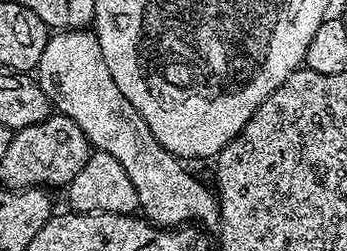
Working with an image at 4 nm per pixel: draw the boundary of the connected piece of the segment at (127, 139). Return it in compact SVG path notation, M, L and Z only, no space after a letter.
M61 29L50 34L43 57L37 62L35 78L50 104L83 129L90 148L111 153L127 169L127 177L131 177L131 185L139 193L139 208L154 227L181 229L192 219L202 219L213 226L220 222L220 204L210 184L208 187L200 183L182 160L163 149L147 129L147 121L139 117L139 109L119 93L119 85L115 85L115 77L111 77L111 69L103 61L103 49L99 49L92 30Z

